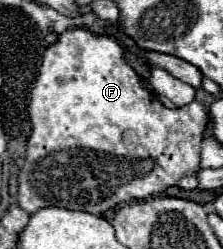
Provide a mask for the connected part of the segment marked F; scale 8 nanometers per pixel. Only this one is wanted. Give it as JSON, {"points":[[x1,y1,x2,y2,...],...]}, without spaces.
{"points":[[71,28,65,30,59,40,49,46,43,54,43,62,39,68,39,76,35,80,35,86,31,90,31,100,29,100,29,118,31,118,31,136,27,140,27,156,25,156,25,164,19,172,19,194,17,194,17,204,33,214,41,208,47,206,59,206,59,208,67,208,67,210,83,210,89,214,103,214,109,208,115,208,121,202,129,202,129,200,147,200,151,196,157,196,161,192,165,192,171,186,177,186,177,182,187,176,187,174,195,174,199,170,199,154,201,154,201,142,203,142,203,130,207,124,207,112,203,110,201,104,191,102,183,108,175,108,169,110,165,108,159,98,147,90,141,82,141,78,133,72,133,68,125,62,123,58,123,46,119,42,115,42,113,36,109,34,93,34,87,28]]}

